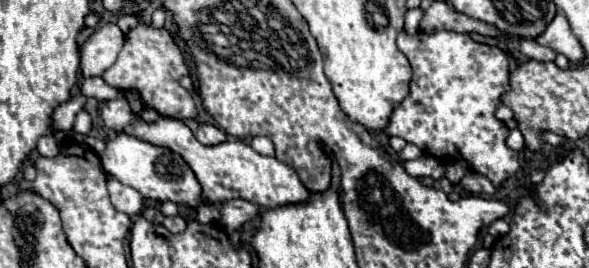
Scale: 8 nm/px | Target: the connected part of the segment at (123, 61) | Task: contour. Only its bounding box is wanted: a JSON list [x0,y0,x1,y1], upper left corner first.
[101,16,199,120]

